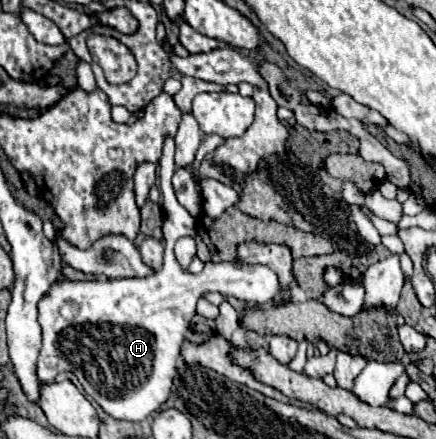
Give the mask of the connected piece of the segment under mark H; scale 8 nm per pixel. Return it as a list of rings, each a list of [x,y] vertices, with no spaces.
[[[166,136],[160,156],[160,192],[164,196],[164,240],[166,240],[166,260],[164,268],[146,278],[120,278],[120,280],[68,280],[58,278],[50,290],[38,302],[38,322],[42,326],[42,350],[38,356],[38,378],[42,382],[52,382],[58,372],[74,372],[84,390],[116,420],[144,420],[156,412],[170,396],[172,378],[176,370],[176,360],[180,356],[180,346],[184,334],[190,328],[190,318],[196,314],[196,302],[206,292],[220,292],[224,296],[234,296],[250,304],[270,302],[278,294],[278,278],[266,266],[250,266],[242,262],[206,262],[206,270],[200,274],[190,274],[184,270],[174,256],[174,242],[180,236],[192,234],[196,230],[196,218],[182,208],[174,196],[172,174],[174,164],[174,138]]]

